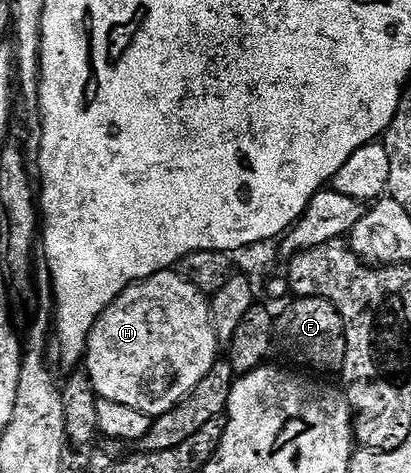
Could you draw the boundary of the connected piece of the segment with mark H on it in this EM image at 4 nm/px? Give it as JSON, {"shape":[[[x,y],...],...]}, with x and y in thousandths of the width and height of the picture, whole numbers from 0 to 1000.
{"shape":[[[401,573],[380,577],[372,586],[358,586],[350,594],[333,594],[307,615],[297,615],[297,624],[287,624],[287,632],[277,632],[277,641],[268,641],[268,649],[258,649],[258,658],[248,658],[248,666],[229,683],[214,710],[209,786],[241,846],[275,848],[277,852],[297,852],[307,860],[326,860],[326,869],[345,869],[377,886],[421,865],[448,839],[457,839],[472,827],[472,818],[482,818],[482,810],[491,801],[501,801],[501,793],[526,774],[530,761],[526,736],[530,736],[530,723],[516,689],[516,647],[509,630],[487,619],[482,607],[472,607],[472,598],[462,598],[438,575]]]}

